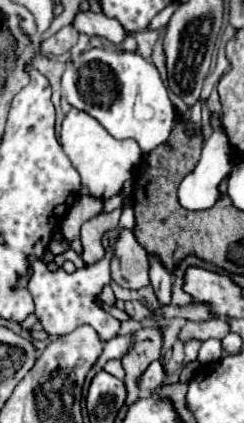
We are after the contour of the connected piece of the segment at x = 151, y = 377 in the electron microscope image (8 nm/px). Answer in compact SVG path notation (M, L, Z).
M155 360L155 362L151 362L149 368L141 374L141 378L139 378L139 388L141 388L141 390L147 390L147 392L153 392L155 388L159 388L159 386L163 384L163 378L165 378L163 366L161 366L159 360Z

